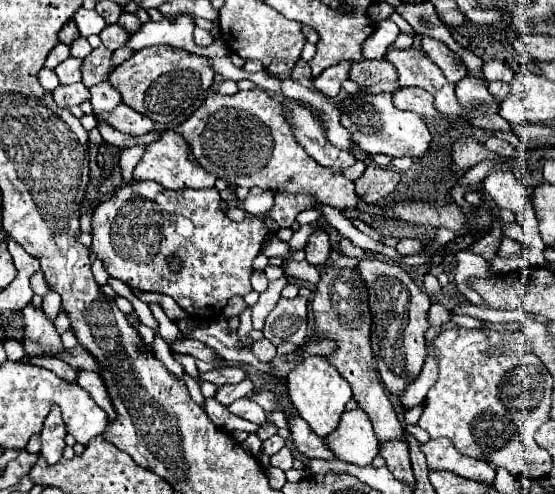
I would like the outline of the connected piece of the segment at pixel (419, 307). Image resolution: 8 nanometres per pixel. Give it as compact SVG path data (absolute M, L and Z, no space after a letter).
M342 237L336 249L340 255L360 259L358 273L362 275L368 293L370 293L370 311L372 311L372 349L378 363L378 371L386 389L394 395L402 393L408 383L412 383L424 365L426 359L426 331L430 297L418 289L410 275L400 267L392 265L380 257L368 257L364 249L356 247L350 239Z

